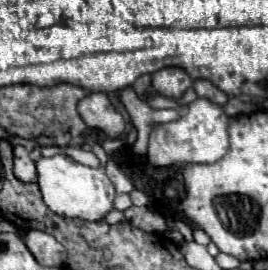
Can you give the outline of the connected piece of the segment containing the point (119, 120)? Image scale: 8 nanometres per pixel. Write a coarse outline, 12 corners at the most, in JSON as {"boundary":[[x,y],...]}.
{"boundary":[[105,93],[79,101],[79,115],[105,137],[125,131],[125,119]]}

